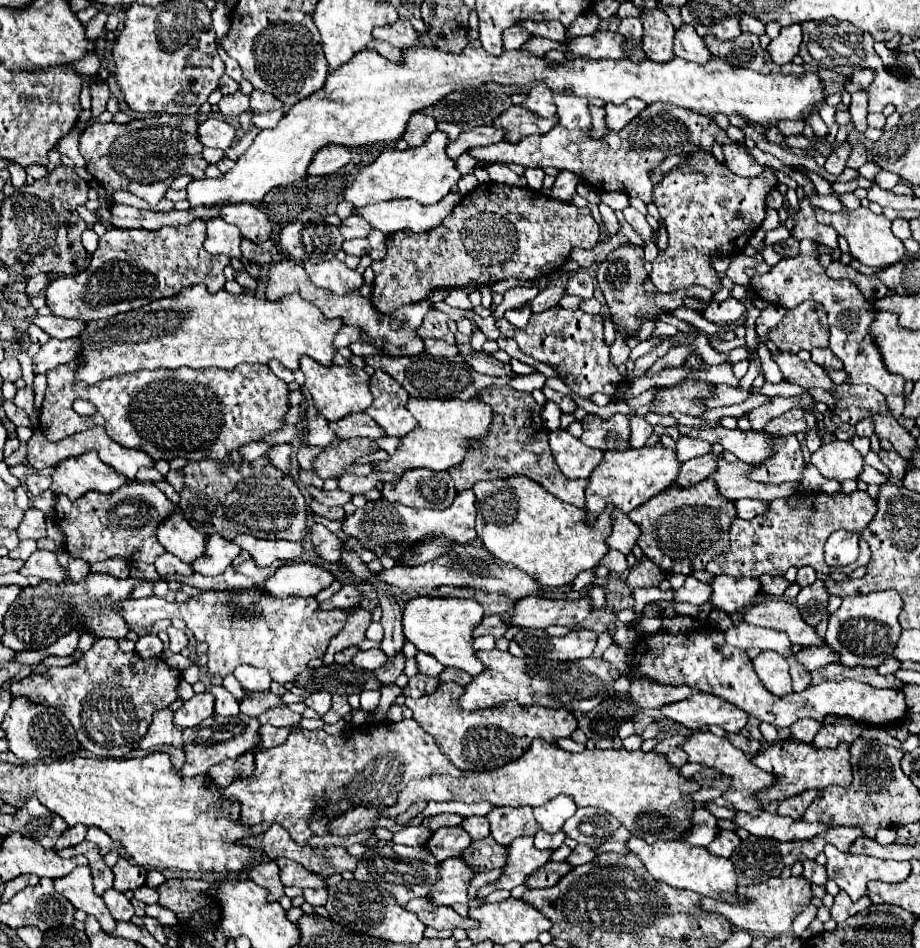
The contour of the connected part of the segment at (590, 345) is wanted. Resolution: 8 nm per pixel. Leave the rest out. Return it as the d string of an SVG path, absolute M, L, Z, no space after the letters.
M553 307L543 313L533 313L525 329L511 325L505 317L497 319L495 325L499 327L501 335L515 339L523 353L531 355L535 361L551 365L563 383L583 399L589 399L593 393L605 393L613 397L623 385L617 365L611 361L609 345L603 339L601 315L591 315L579 309L567 311L563 307Z

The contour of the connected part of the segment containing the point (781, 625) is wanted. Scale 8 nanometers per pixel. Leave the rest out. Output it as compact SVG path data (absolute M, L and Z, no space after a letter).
M765 599L743 615L745 623L759 625L759 627L771 627L777 631L785 631L793 645L809 647L809 645L825 645L825 639L817 635L815 627L809 625L801 613L797 611L795 603L783 601L783 599Z

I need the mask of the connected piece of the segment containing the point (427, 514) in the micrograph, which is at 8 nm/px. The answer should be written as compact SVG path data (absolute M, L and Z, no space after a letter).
M473 489L461 491L453 505L439 511L439 509L415 509L415 507L405 507L399 503L389 503L385 499L379 501L369 501L363 509L357 509L353 515L345 517L343 529L347 535L357 537L367 549L375 551L377 555L389 553L393 559L401 555L405 547L409 547L415 541L425 541L425 537L433 535L443 535L447 539L453 539L457 543L467 543L475 539L475 493Z

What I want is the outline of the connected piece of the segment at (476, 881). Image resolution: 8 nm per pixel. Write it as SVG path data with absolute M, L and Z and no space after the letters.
M495 868L477 873L473 878L473 881L471 881L471 885L469 885L469 900L473 900L476 897L476 891L479 888L492 884L502 875L502 873L502 868Z

